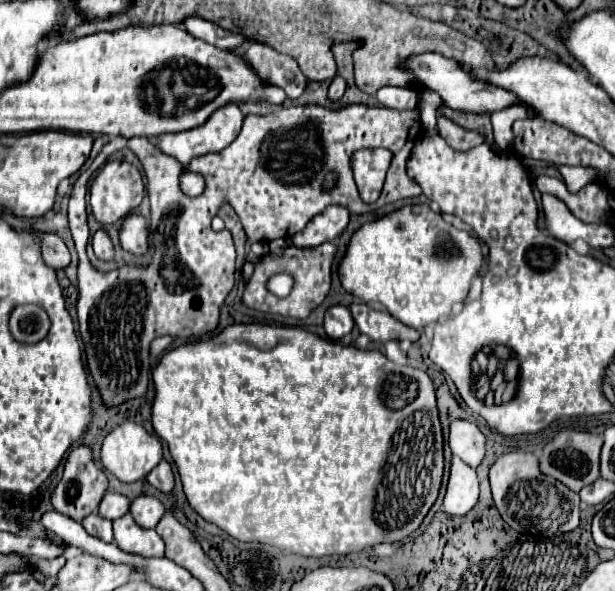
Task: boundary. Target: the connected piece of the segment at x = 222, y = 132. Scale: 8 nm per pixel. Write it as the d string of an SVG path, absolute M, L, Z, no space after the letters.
M227 103L213 111L213 115L201 127L187 129L183 133L165 133L155 137L155 147L179 159L181 163L189 163L197 155L205 155L211 151L221 151L239 135L239 127L243 125L243 113L239 105Z

